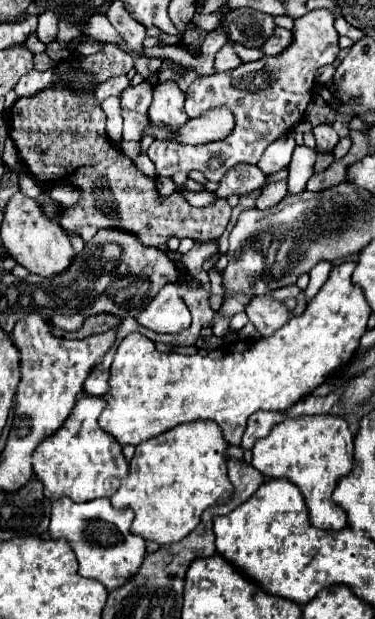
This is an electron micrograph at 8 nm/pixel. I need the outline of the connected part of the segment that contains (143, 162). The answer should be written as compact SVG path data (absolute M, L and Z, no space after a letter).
M139 154L139 158L135 160L135 166L145 174L145 176L151 176L151 178L155 178L157 176L157 172L155 172L155 164L149 160L149 156L147 154Z

